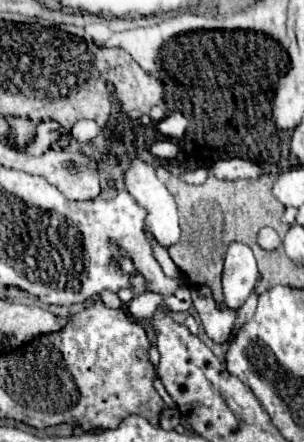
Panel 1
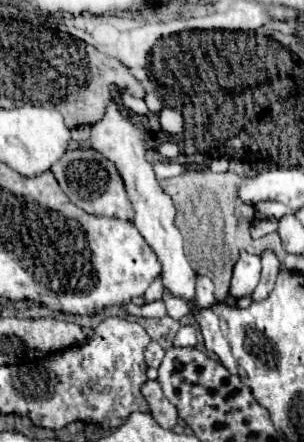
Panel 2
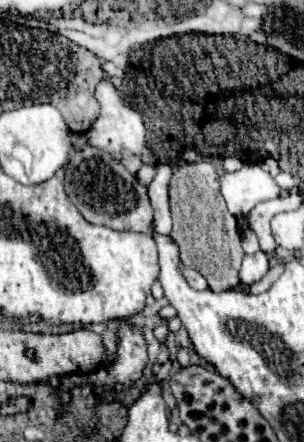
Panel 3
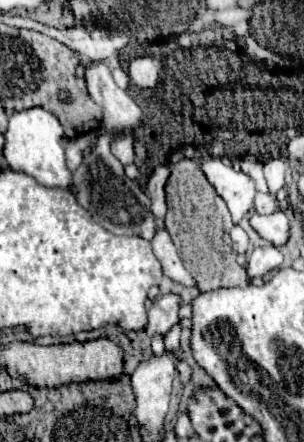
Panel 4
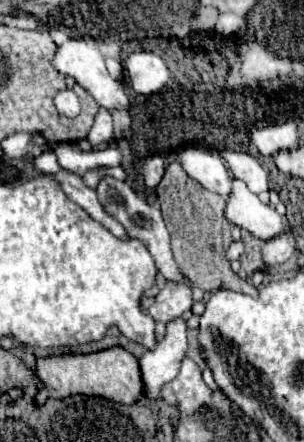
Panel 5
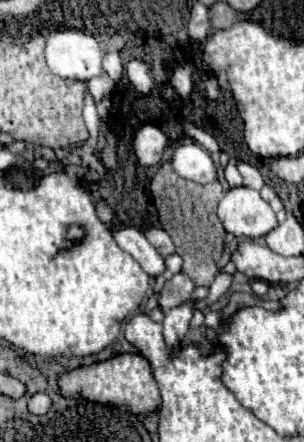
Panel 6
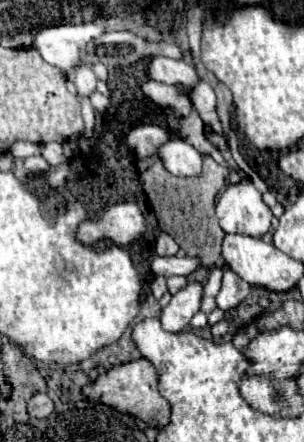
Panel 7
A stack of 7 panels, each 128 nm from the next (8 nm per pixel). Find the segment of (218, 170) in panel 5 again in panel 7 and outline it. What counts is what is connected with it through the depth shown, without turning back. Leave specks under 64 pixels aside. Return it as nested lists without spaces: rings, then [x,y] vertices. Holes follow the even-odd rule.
[[[172,138],[162,144],[156,156],[162,160],[164,168],[174,176],[198,176],[202,170],[200,152],[182,138]]]

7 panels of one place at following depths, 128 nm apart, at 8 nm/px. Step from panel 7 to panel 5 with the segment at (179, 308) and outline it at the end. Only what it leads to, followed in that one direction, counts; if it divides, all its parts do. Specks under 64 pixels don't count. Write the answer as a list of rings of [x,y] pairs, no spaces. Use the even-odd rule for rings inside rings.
[[[174,318],[166,324],[166,336],[158,342],[156,350],[146,352],[140,358],[142,380],[146,388],[146,398],[156,400],[160,388],[176,378],[180,370],[180,362],[186,354],[186,322],[182,318]]]

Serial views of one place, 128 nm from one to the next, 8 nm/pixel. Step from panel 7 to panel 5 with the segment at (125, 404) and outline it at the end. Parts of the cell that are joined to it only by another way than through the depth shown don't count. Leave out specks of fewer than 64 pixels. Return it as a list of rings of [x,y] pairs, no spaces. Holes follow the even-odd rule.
[[[114,346],[94,354],[68,354],[68,356],[52,356],[40,358],[36,374],[44,382],[44,390],[48,396],[68,398],[74,394],[100,396],[120,404],[134,404],[144,398],[144,382],[138,358],[128,350]]]

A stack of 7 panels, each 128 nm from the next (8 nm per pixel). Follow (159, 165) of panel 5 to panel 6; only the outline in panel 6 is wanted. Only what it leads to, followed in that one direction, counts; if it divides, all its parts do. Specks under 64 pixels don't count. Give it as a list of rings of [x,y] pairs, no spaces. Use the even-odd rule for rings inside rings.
[[[152,124],[142,126],[136,132],[134,142],[132,142],[132,150],[142,166],[156,166],[160,162],[166,146],[168,146],[166,134]]]

